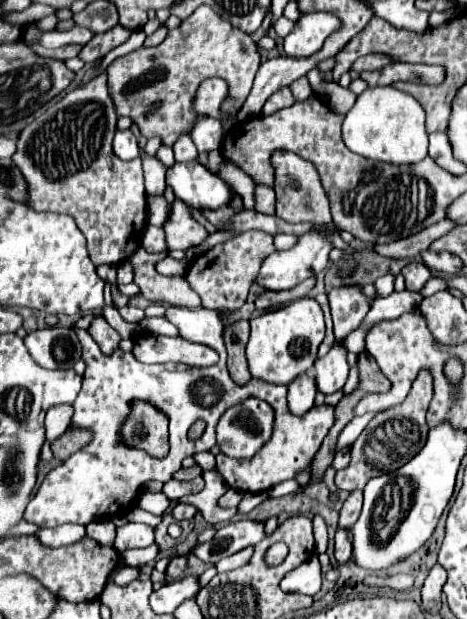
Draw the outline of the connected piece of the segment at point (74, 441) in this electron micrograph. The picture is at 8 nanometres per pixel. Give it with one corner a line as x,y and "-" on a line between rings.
67,430
57,442
53,442
51,450
57,460
67,460
73,452
77,452
81,446
85,446
91,440
91,434
85,430

